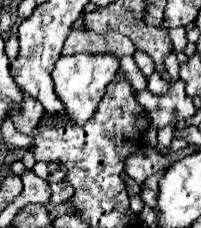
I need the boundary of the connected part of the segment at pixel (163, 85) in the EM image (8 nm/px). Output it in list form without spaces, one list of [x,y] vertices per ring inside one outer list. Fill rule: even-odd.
[[[155,72],[153,76],[149,76],[147,84],[149,84],[149,90],[151,90],[153,94],[163,94],[163,92],[167,90],[167,86],[169,86],[169,82],[165,82],[157,72]]]

